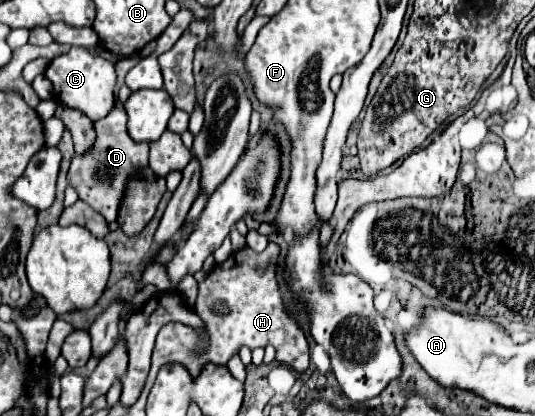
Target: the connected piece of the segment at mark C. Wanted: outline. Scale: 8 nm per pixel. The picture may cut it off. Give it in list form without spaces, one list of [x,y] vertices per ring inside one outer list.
[[[72,47],[66,55],[56,57],[46,73],[44,73],[54,87],[54,99],[66,107],[82,111],[92,121],[98,121],[108,115],[108,111],[114,107],[114,85],[116,85],[116,73],[114,65],[104,59],[92,55],[86,47]]]

